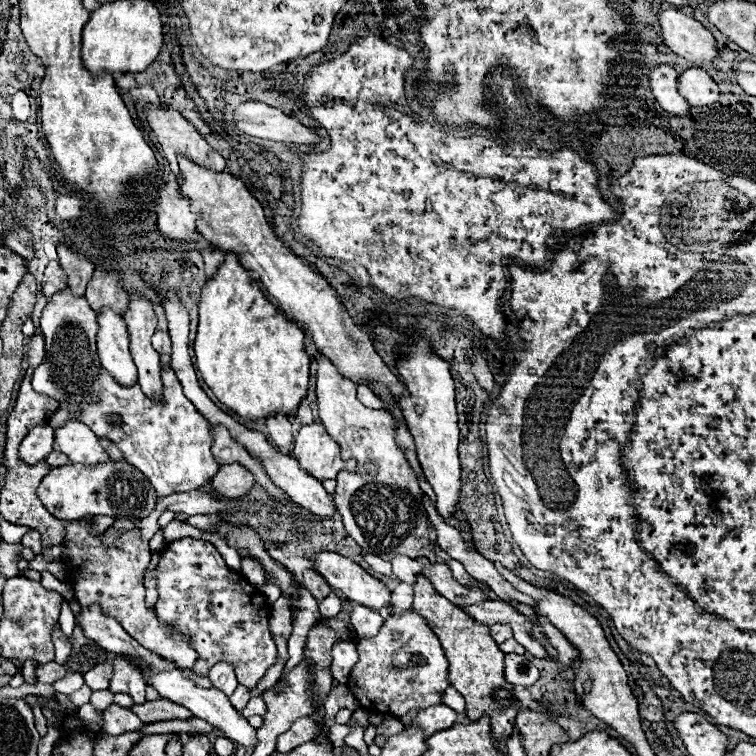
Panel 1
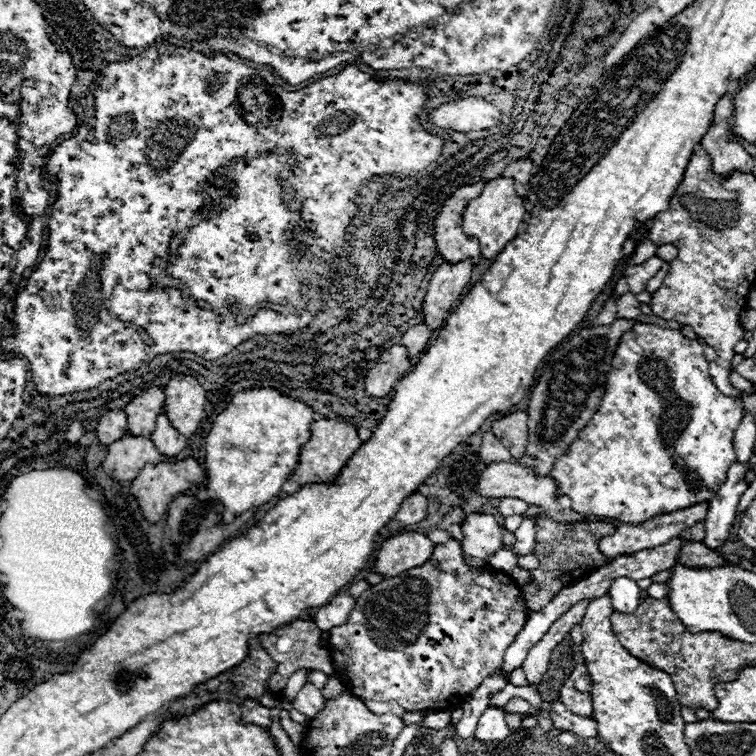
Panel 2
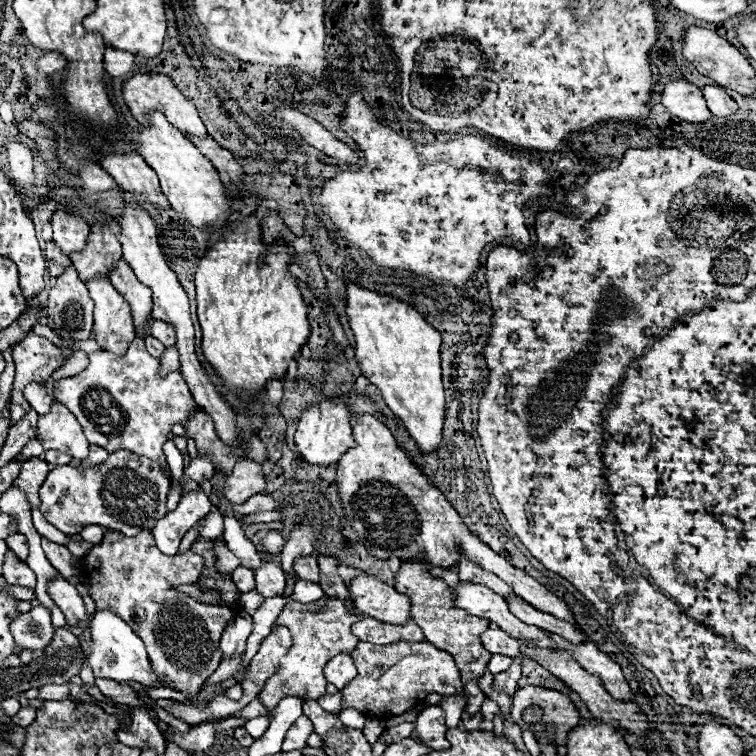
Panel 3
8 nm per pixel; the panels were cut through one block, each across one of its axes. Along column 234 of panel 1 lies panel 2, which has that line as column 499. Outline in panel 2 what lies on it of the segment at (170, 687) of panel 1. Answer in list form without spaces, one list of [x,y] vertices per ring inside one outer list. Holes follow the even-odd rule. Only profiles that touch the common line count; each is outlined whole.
[[[488,708],[478,720],[474,738],[478,742],[504,742],[510,736],[510,728],[504,722],[502,708]]]

